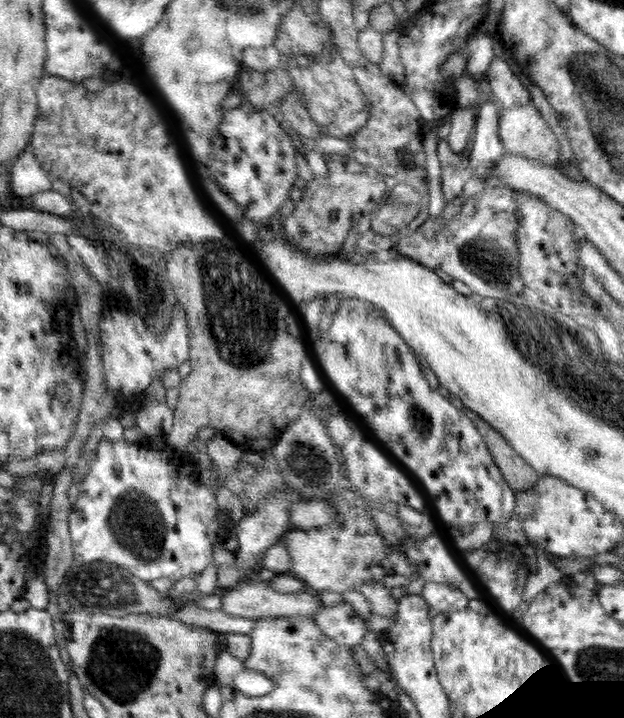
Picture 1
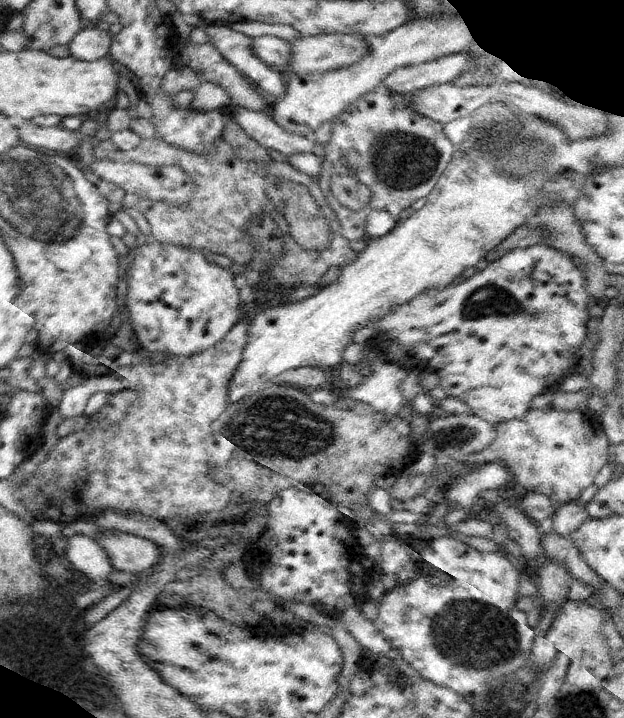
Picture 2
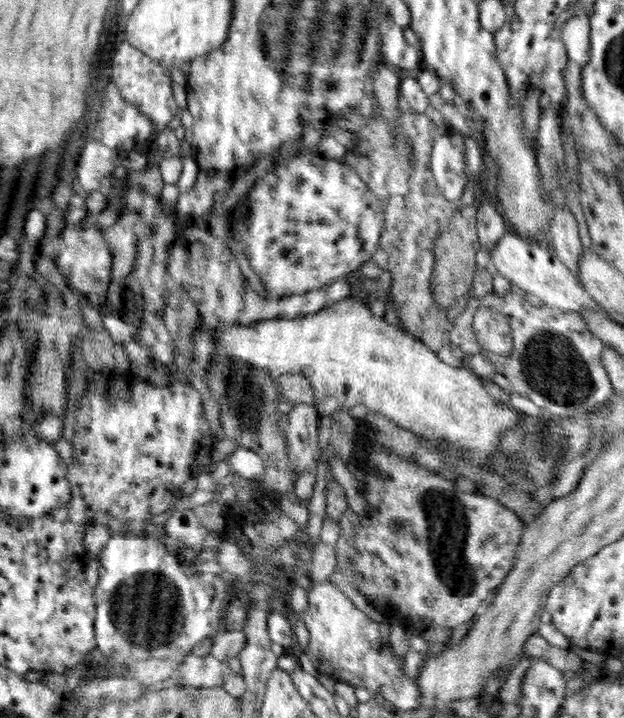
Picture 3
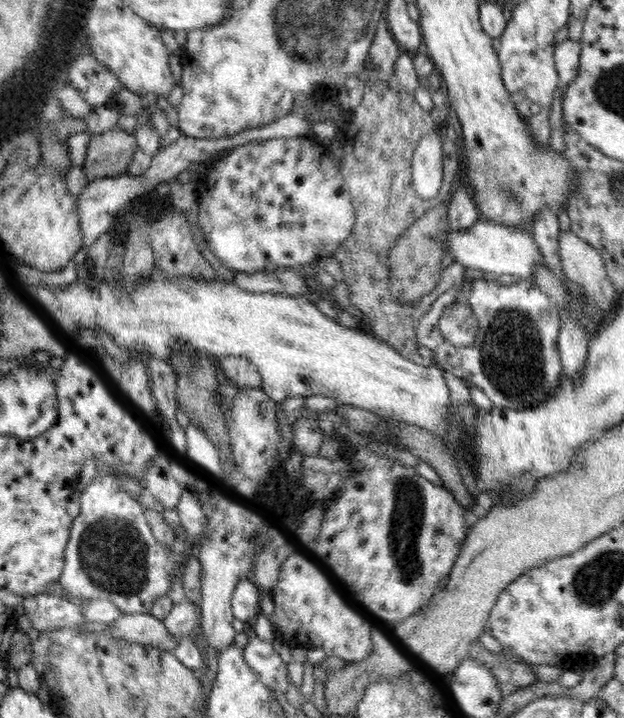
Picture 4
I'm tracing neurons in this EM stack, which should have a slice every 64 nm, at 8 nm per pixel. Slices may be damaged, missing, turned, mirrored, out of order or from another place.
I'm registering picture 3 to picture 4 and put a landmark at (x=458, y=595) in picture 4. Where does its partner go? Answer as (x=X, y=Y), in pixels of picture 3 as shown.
(x=514, y=595)

